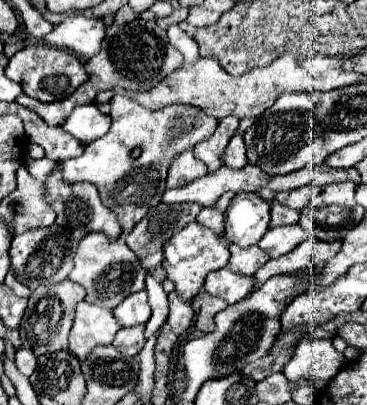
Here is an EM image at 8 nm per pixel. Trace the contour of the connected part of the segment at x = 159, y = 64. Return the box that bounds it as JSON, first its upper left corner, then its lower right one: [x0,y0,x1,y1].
[17,18,183,126]

